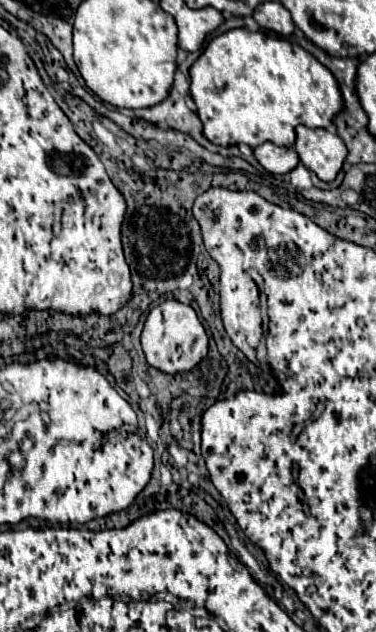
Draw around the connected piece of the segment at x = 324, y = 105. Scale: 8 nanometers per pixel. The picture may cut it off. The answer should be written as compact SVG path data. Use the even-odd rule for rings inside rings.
M235 28L235 30L229 30L225 34L219 34L215 36L207 48L203 50L203 54L197 58L197 62L191 66L189 70L191 74L191 98L195 100L197 104L197 116L201 118L203 122L203 132L205 136L213 142L213 144L219 144L219 146L233 146L233 144L247 144L251 148L263 144L263 142L273 142L273 144L279 144L279 146L293 146L295 144L295 126L303 124L307 128L329 128L333 124L333 118L343 110L343 96L339 92L339 84L335 80L335 76L313 56L309 54L307 50L303 50L299 44L295 42L289 42L273 32L267 32L267 30L257 30L257 32L251 32L251 30L245 30L245 28Z

